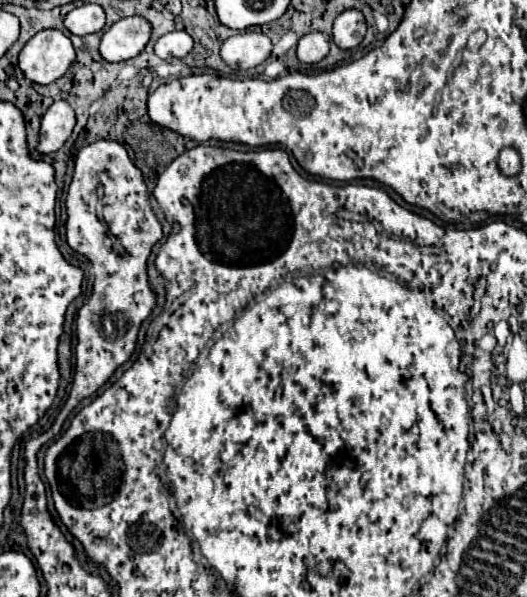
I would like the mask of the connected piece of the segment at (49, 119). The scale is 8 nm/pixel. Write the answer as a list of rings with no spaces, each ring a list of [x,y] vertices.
[[[58,99],[50,105],[50,109],[42,117],[42,127],[40,127],[40,141],[38,141],[38,153],[54,153],[58,151],[66,139],[72,135],[72,129],[76,125],[74,109]]]

